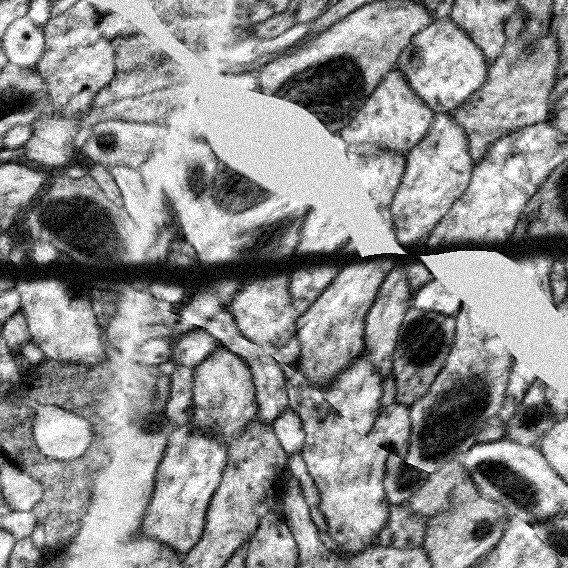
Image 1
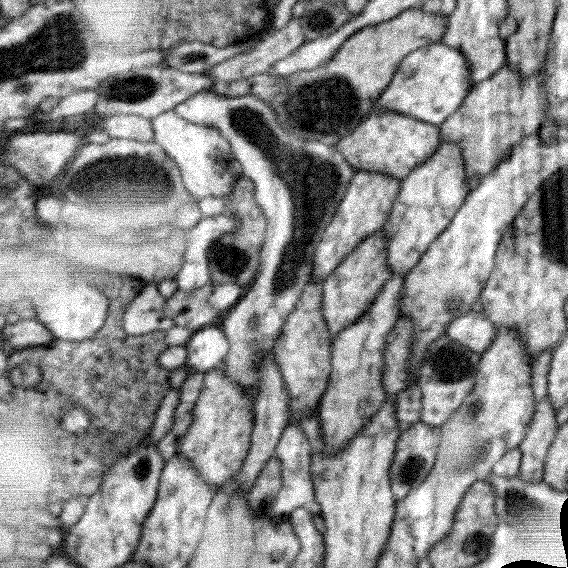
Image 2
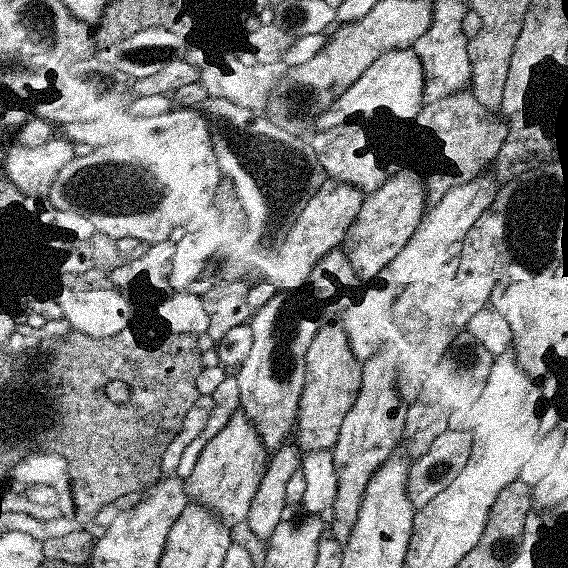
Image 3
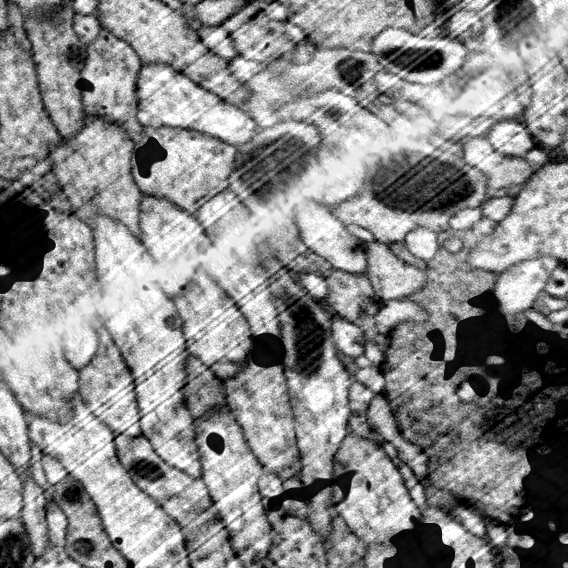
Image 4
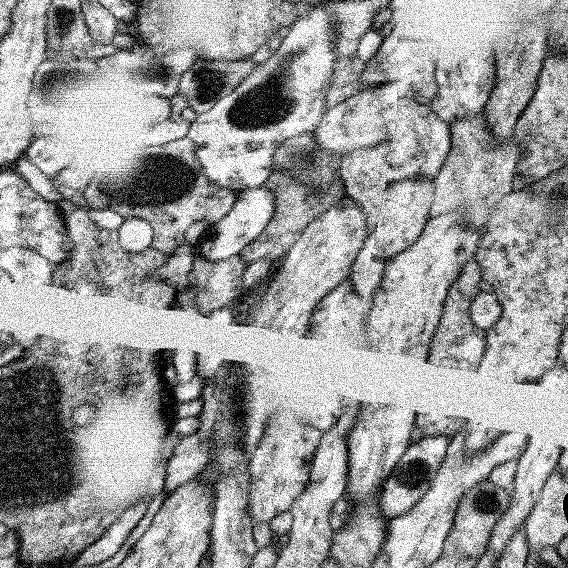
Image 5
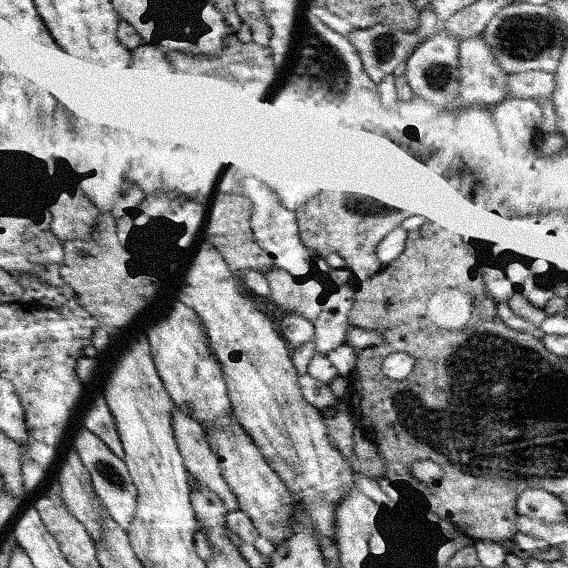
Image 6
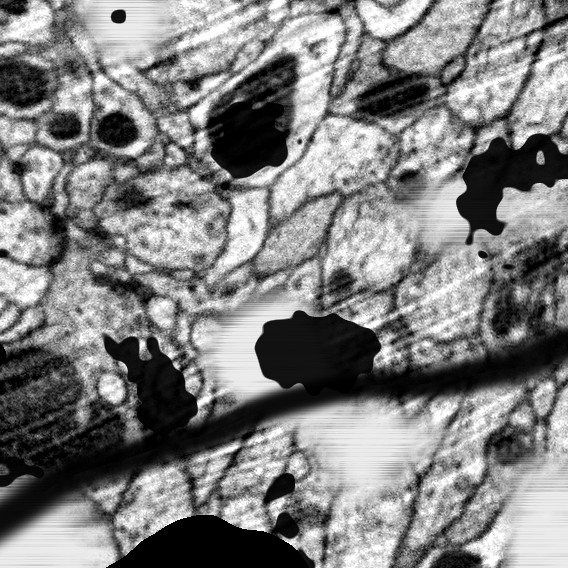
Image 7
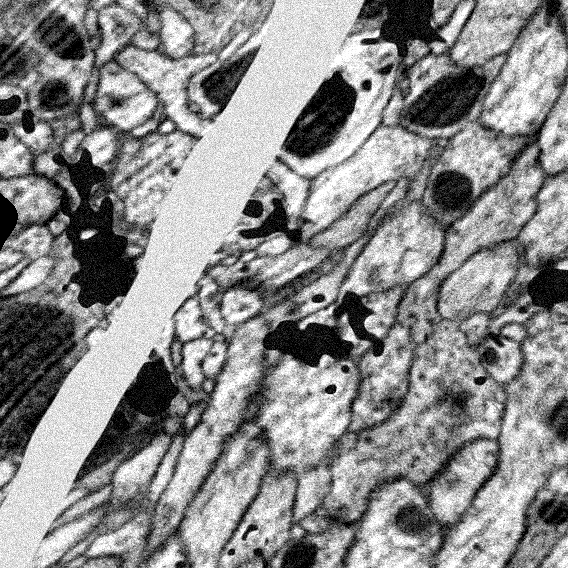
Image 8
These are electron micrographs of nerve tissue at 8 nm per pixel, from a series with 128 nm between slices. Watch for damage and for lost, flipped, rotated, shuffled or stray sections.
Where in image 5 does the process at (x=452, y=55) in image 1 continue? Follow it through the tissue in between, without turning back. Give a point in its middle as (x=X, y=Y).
(x=408, y=69)

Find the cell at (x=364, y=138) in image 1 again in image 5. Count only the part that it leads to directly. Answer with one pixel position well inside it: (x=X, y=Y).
(x=407, y=139)

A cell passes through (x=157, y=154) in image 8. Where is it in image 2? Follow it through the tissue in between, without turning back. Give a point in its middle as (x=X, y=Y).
(x=138, y=180)

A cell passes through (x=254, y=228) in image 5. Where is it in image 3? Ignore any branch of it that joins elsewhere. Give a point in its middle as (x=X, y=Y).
(x=193, y=250)

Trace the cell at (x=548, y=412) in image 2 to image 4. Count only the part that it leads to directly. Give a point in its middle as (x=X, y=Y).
(x=34, y=500)

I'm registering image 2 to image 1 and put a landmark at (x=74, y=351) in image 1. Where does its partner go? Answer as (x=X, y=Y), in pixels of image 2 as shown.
(x=88, y=333)

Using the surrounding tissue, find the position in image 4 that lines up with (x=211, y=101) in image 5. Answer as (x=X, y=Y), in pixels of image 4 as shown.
(x=366, y=96)

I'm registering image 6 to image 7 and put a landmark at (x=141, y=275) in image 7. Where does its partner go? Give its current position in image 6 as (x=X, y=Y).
(x=373, y=261)

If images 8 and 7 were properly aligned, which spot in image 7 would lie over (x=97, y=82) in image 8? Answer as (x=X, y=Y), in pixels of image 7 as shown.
(x=95, y=107)

